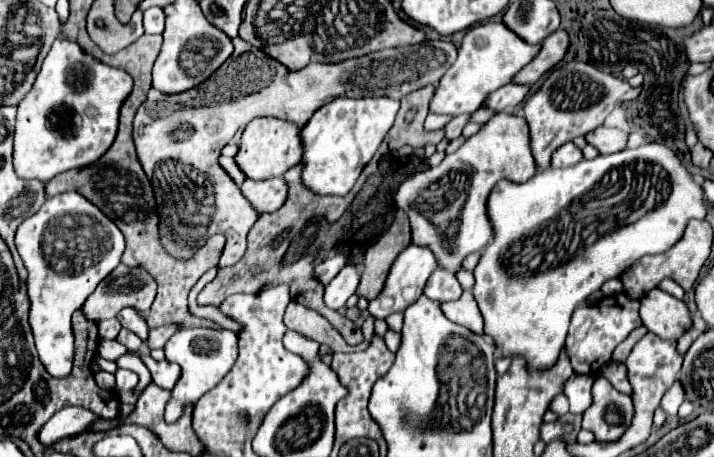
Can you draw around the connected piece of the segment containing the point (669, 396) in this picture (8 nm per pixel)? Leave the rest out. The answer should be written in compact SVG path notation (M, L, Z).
M675 383L675 385L663 395L663 399L661 399L661 409L665 411L665 415L675 417L679 405L683 403L683 399L685 399L685 393L681 391L681 383Z

